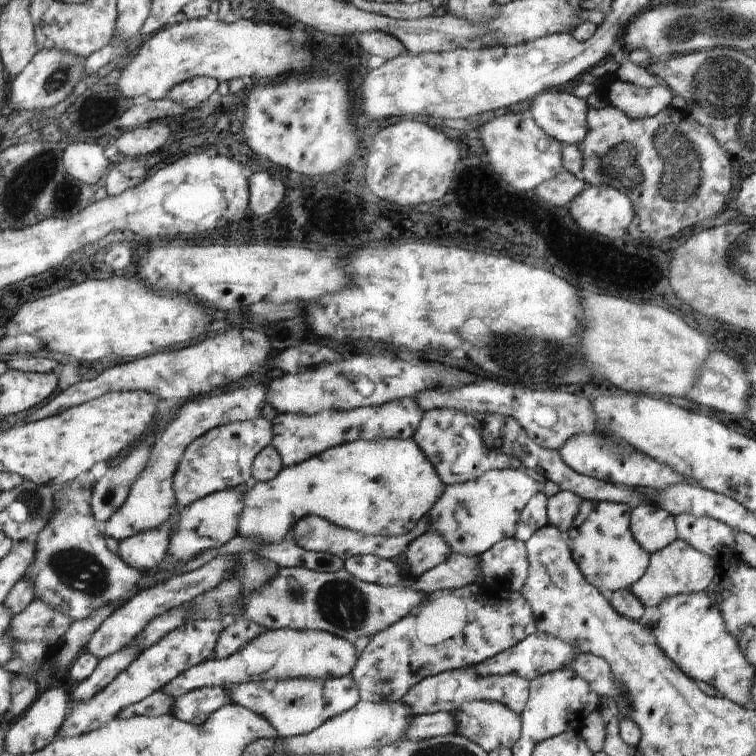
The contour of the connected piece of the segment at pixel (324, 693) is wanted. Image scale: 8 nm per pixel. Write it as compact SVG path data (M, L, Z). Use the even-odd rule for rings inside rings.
M352 674L331 679L266 679L228 687L232 702L253 710L267 719L280 738L312 733L320 725L352 709L358 702L358 690Z

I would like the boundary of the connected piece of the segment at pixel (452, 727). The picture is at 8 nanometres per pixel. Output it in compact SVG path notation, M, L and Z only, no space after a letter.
M452 712L430 713L414 716L406 736L402 739L418 742L437 736L456 733L456 721Z

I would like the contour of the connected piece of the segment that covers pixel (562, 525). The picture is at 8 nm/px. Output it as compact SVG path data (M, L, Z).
M559 491L551 496L548 499L549 524L566 535L582 501L574 491Z

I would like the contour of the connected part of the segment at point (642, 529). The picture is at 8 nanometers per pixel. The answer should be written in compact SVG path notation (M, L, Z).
M650 502L632 507L632 533L651 555L678 539L676 518Z

